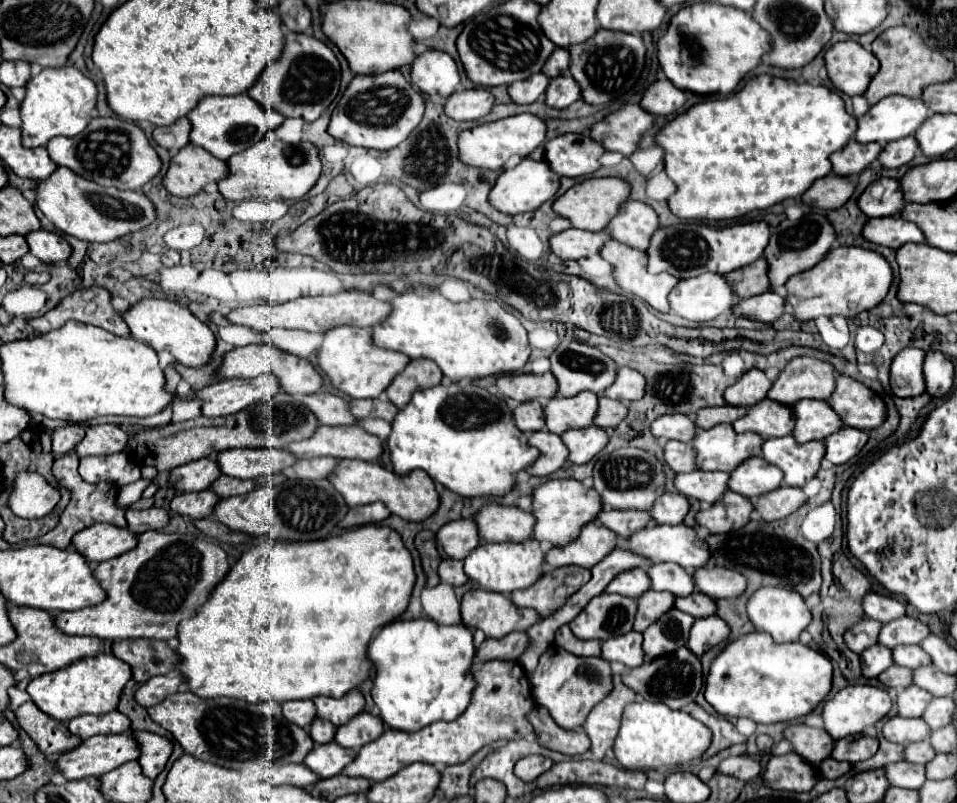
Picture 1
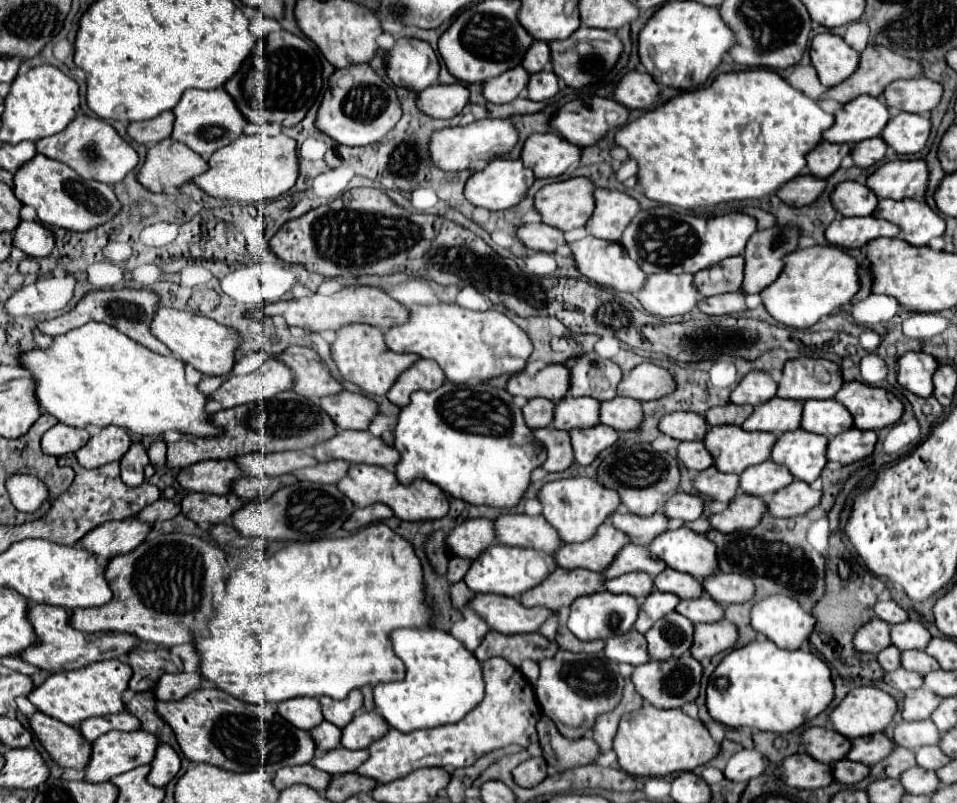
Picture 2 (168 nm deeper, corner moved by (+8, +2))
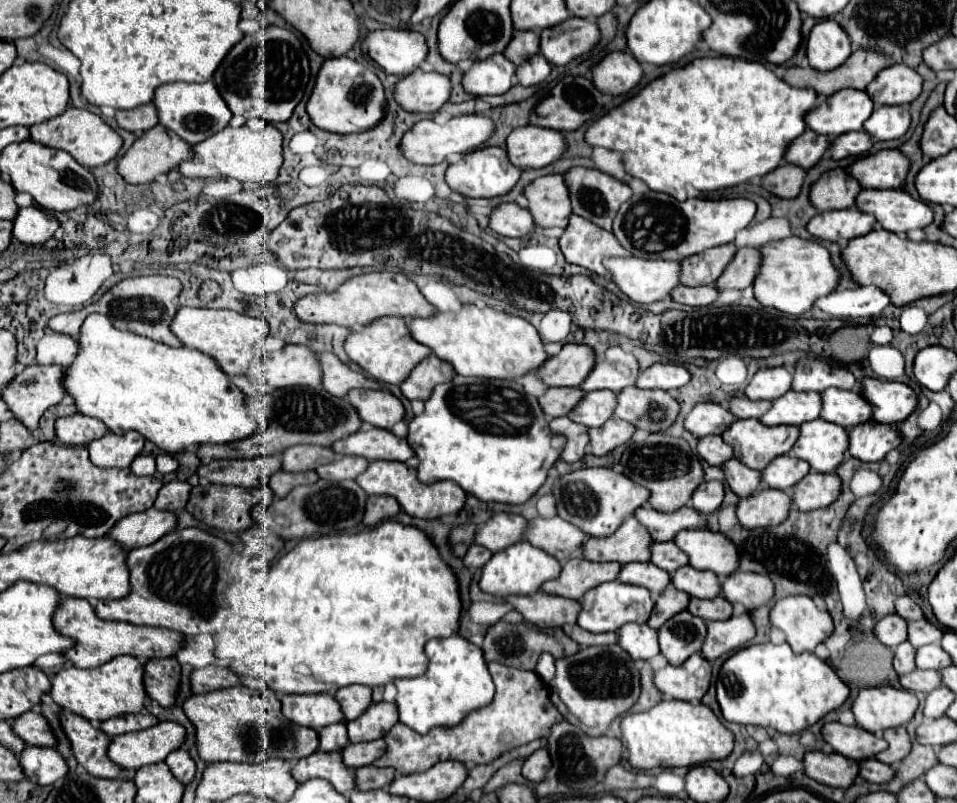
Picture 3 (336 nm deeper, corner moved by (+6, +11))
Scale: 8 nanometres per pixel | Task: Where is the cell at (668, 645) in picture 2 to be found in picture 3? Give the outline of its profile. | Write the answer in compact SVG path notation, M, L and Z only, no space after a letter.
M679 612L663 628L659 628L661 654L671 666L683 664L691 654L701 652L703 640L707 636L705 620L693 616L691 612Z

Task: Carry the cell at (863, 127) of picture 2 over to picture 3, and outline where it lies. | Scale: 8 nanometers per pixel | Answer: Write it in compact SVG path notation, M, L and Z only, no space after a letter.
M839 90L829 96L827 102L813 106L803 120L813 132L835 138L851 130L861 130L871 112L873 102L865 92Z

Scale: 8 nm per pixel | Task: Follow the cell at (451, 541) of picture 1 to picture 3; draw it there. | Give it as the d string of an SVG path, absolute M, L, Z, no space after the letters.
M507 512L493 514L493 518L489 518L489 522L477 530L475 544L481 544L491 552L501 552L525 540L527 524L529 522L517 514L507 514Z

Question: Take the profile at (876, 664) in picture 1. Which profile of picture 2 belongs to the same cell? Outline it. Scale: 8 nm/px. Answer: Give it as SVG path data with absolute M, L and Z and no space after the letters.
M889 645L889 647L881 649L881 651L879 651L875 657L877 657L879 665L881 665L885 671L893 671L893 669L901 667L901 663L899 663L899 655L901 655L901 651L899 651L897 647Z

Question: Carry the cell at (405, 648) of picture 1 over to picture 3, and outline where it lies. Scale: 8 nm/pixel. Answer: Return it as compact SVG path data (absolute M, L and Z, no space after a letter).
M461 636L433 638L425 644L429 658L429 670L419 678L395 680L399 722L413 728L419 734L427 734L431 728L461 724L467 714L491 704L495 696L495 684L487 670L483 650Z

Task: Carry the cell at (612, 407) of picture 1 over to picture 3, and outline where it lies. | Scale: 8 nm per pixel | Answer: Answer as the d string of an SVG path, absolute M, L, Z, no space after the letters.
M631 386L617 394L615 416L641 430L663 432L677 420L679 410L679 402L667 390L641 390Z

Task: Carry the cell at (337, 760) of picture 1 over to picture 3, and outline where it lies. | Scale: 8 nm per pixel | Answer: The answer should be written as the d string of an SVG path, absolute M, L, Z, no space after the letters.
M373 740L373 742L361 742L361 744L349 744L343 750L343 760L349 768L361 768L371 766L375 760L379 760L387 750L385 740Z

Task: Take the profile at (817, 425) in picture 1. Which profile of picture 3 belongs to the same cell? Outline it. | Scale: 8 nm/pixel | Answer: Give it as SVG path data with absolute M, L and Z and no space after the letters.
M827 388L827 392L823 392L821 396L823 396L821 418L827 422L835 422L847 430L871 420L873 416L871 404L857 392Z

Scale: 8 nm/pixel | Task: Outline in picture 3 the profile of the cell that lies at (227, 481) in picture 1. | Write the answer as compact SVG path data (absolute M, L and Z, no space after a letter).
M275 472L275 476L271 476L271 490L277 498L283 498L287 496L295 486L301 486L301 484L313 484L317 480L317 474L315 472L309 472L309 474L291 474L291 472Z

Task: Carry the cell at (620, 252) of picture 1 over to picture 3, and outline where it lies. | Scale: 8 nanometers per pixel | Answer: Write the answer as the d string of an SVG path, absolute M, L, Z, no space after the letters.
M575 214L569 218L569 224L563 236L559 238L559 248L567 262L583 266L599 276L607 276L607 270L601 264L603 258L629 254L615 240L613 232L607 232L597 224L591 224L589 220L583 220Z

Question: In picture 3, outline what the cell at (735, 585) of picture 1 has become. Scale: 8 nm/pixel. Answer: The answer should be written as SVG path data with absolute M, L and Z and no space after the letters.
M733 572L721 584L723 596L731 604L743 604L747 612L767 604L775 596L775 584L769 576L759 576L753 572Z

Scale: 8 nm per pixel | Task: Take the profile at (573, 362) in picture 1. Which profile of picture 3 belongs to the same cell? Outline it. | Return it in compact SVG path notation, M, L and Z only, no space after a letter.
M613 346L607 350L605 358L597 362L591 376L587 376L581 388L585 392L591 390L611 390L621 392L627 386L633 386L641 374L639 362L633 354L625 352L621 346Z

